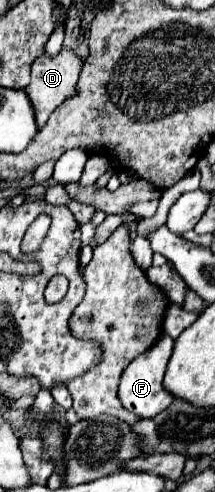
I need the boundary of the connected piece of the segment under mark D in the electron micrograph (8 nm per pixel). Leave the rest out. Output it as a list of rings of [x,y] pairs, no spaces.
[[[63,47],[59,51],[59,55],[49,57],[47,53],[39,55],[33,65],[31,65],[31,83],[27,85],[27,95],[31,95],[31,103],[35,107],[35,115],[39,119],[39,127],[43,127],[43,123],[49,119],[49,115],[55,111],[55,107],[59,103],[63,103],[63,99],[71,97],[75,93],[75,83],[79,79],[81,67],[83,67],[83,57],[79,57],[73,49]]]

